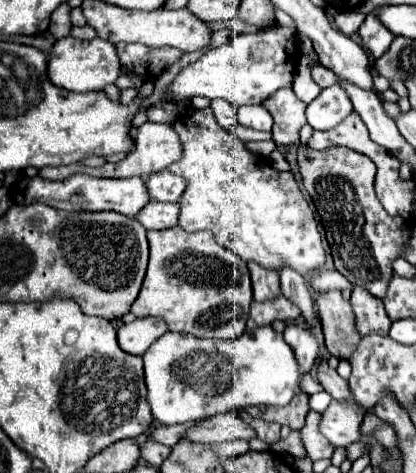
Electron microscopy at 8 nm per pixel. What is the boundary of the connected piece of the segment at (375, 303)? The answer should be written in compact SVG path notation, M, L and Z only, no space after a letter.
M356 286L352 290L352 310L356 314L356 328L362 336L380 334L386 336L392 320L384 310L384 302L372 296L366 288Z

